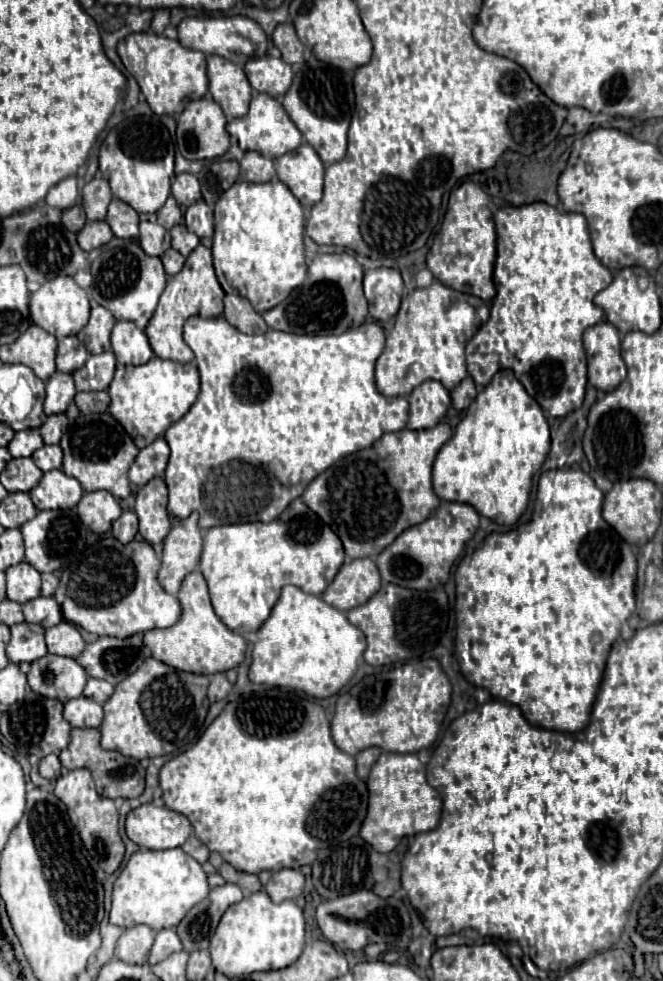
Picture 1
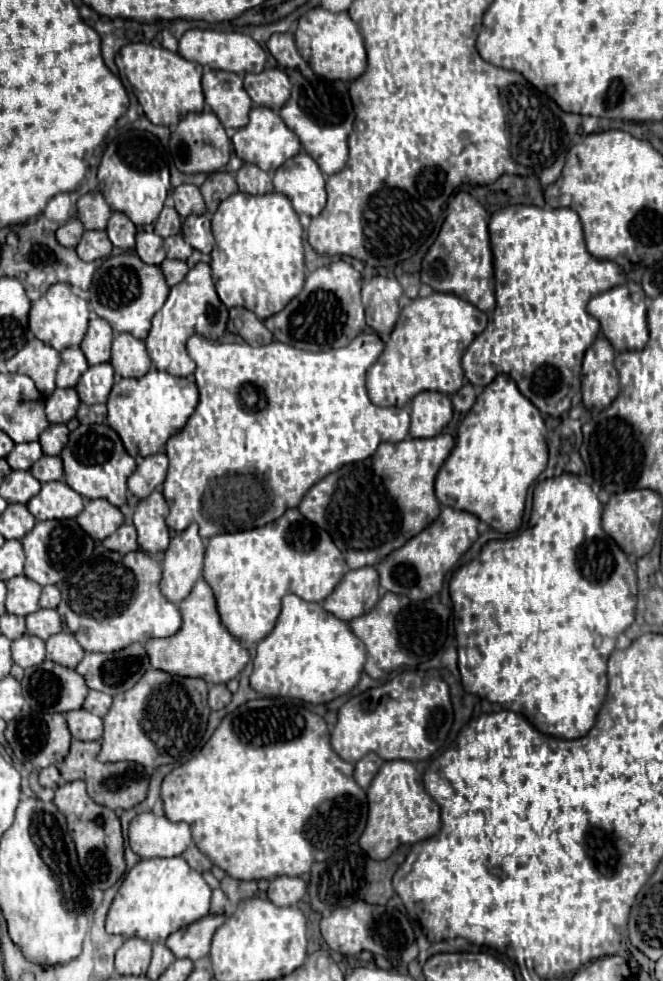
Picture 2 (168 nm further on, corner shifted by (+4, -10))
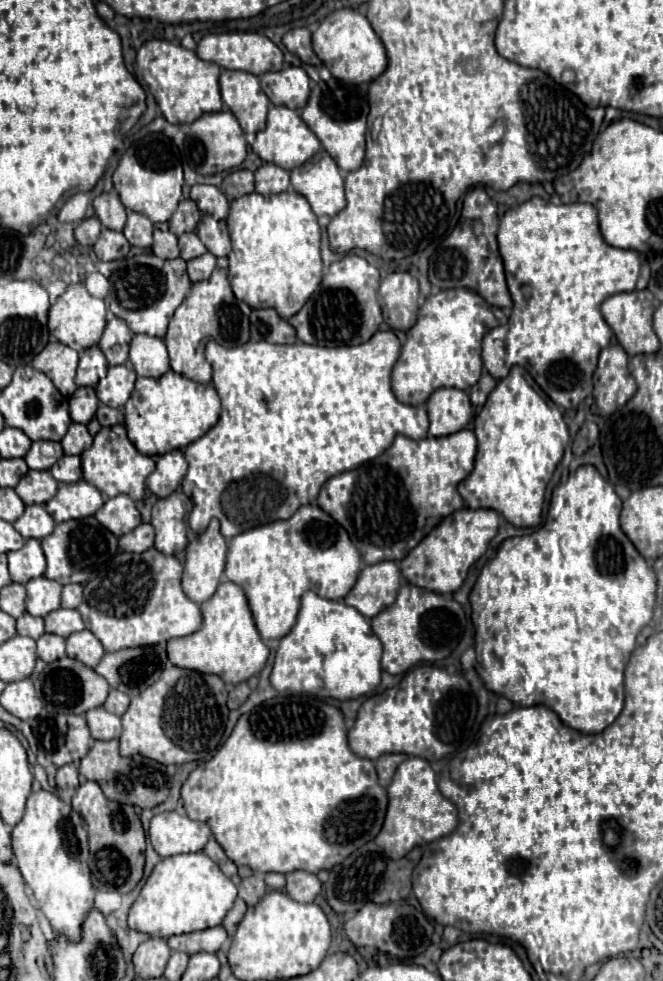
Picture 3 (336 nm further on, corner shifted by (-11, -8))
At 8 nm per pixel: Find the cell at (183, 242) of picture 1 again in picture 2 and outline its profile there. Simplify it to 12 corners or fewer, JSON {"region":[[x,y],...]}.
{"region":[[181,234],[165,238],[167,258],[187,260],[193,248]]}

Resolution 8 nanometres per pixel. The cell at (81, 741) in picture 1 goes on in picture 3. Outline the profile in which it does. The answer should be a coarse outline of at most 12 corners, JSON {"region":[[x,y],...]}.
{"region":[[96,740],[80,776],[120,804],[158,806],[170,778],[160,762],[122,758]]}

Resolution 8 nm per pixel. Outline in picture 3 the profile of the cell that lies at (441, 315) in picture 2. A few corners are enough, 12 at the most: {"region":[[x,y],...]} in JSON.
{"region":[[468,288],[428,296],[392,368],[394,396],[424,404],[482,372],[506,324]]}

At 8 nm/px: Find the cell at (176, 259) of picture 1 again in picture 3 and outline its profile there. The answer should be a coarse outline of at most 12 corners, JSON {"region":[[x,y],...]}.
{"region":[[206,252],[188,262],[192,282],[206,280],[216,268],[216,256]]}

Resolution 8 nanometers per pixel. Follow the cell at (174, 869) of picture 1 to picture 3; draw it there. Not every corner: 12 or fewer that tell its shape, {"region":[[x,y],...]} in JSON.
{"region":[[206,854],[158,862],[128,926],[170,938],[222,924],[236,886]]}

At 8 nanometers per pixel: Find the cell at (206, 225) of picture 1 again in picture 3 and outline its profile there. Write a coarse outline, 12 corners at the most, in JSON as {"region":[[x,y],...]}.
{"region":[[204,214],[196,234],[214,256],[228,256],[232,246],[224,220]]}

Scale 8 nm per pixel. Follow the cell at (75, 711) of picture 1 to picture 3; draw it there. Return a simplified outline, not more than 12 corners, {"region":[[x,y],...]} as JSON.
{"region":[[108,710],[86,712],[96,740],[120,738],[120,718]]}

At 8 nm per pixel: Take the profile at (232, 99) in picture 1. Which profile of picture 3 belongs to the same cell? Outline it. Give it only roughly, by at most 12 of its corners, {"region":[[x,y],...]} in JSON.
{"region":[[222,70],[220,92],[244,132],[266,126],[258,76]]}

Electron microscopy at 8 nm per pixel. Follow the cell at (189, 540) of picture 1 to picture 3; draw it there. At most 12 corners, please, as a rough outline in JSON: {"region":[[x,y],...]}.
{"region":[[218,520],[186,548],[182,590],[202,604],[224,572]]}

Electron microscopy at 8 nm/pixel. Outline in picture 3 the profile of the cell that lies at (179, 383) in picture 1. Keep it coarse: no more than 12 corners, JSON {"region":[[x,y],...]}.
{"region":[[168,370],[138,378],[128,438],[182,450],[220,416],[214,386]]}

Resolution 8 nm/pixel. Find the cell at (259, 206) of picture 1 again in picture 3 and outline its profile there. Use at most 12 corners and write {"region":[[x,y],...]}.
{"region":[[298,192],[232,202],[228,278],[250,308],[294,316],[322,280]]}

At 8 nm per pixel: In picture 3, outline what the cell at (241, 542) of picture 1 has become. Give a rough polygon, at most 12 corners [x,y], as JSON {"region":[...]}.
{"region":[[316,504],[228,542],[262,640],[314,590],[340,600],[362,566]]}

